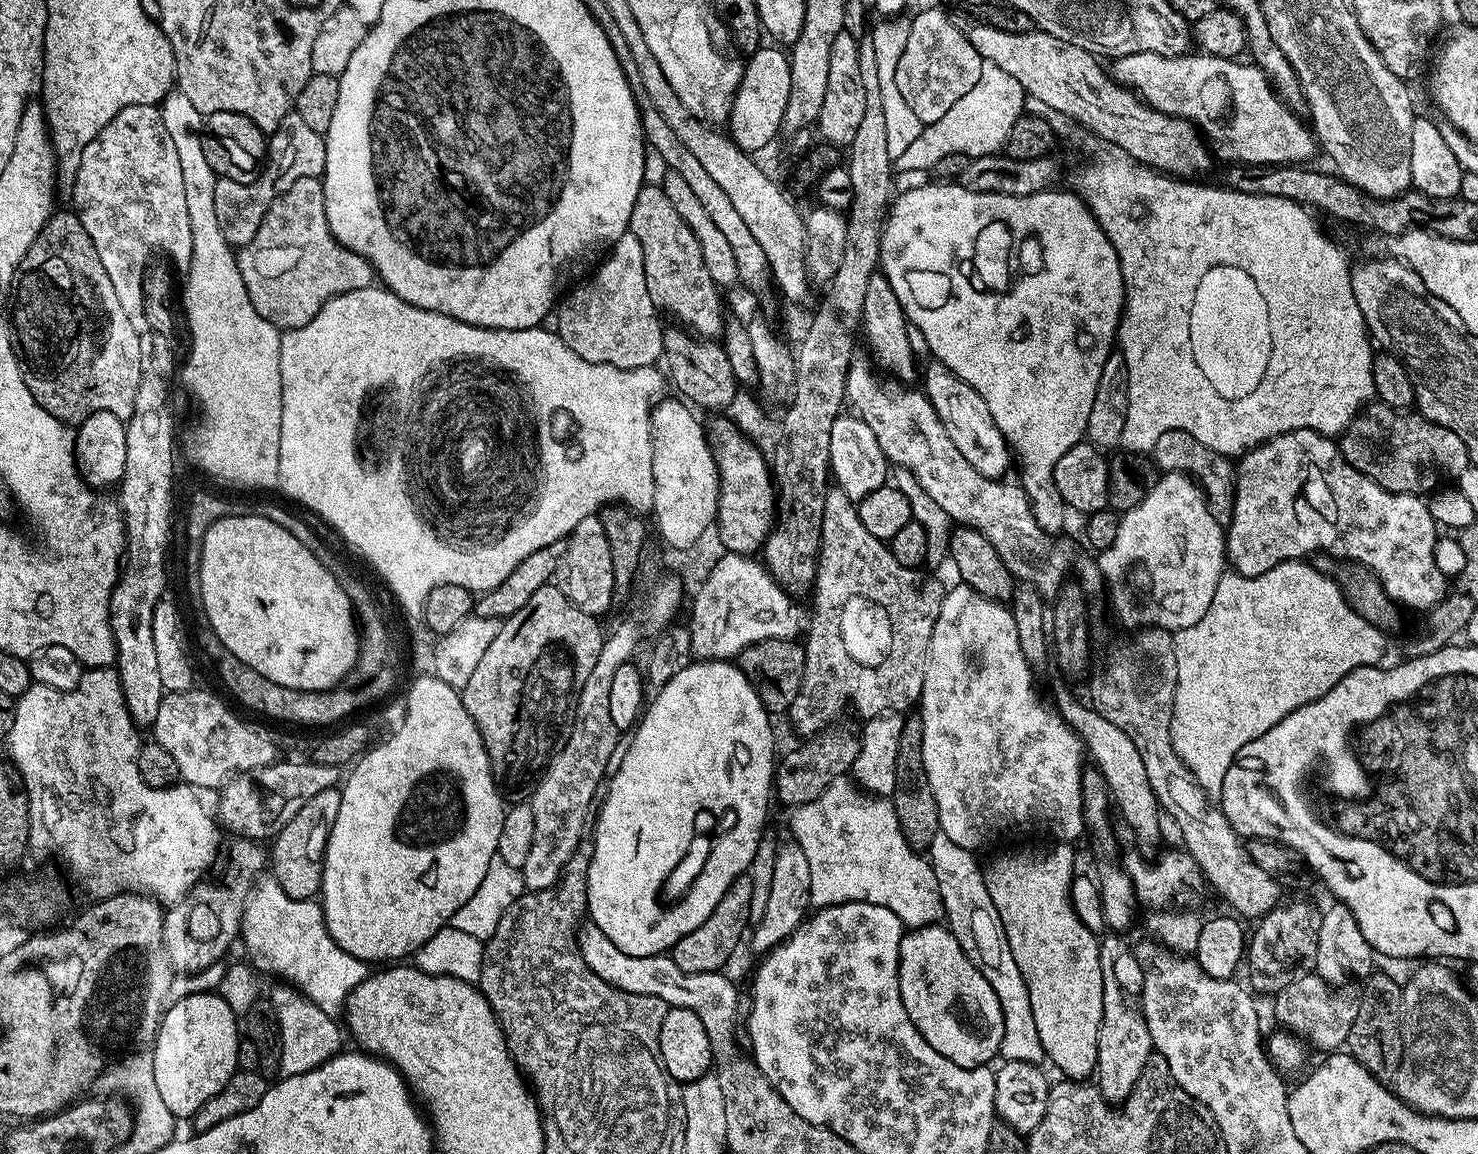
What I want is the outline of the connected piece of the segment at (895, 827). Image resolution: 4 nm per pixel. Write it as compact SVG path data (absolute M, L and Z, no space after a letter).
M841 778L835 780L814 802L799 805L793 812L796 813L792 816L790 836L810 862L810 898L813 909L850 902L870 902L886 906L886 910L894 910L894 914L898 914L908 930L940 924L945 919L938 878L929 861L906 842L891 799L865 794L851 779Z

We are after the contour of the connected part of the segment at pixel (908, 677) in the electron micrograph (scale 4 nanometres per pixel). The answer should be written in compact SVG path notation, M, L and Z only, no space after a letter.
M839 490L829 491L824 497L824 513L820 523L820 550L815 557L816 579L814 581L814 593L816 597L812 600L812 612L810 608L810 623L806 628L806 637L803 641L806 662L804 663L804 677L800 680L800 689L794 698L794 702L788 707L787 719L792 719L792 724L801 732L801 737L811 738L819 736L825 728L833 727L837 723L839 716L844 716L847 712L857 712L861 716L861 721L873 720L876 716L885 714L900 714L919 701L922 694L922 686L926 678L926 662L928 661L928 647L930 638L934 630L934 622L938 622L938 610L942 610L946 584L940 580L935 580L932 576L927 576L927 571L907 568L898 562L896 553L885 541L874 538L866 526L862 526L859 507L851 500L846 498L846 494Z

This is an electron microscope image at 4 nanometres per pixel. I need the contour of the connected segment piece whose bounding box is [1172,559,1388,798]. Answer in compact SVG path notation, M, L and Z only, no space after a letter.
M1303 559L1283 560L1281 564L1274 565L1261 576L1241 576L1235 570L1229 571L1220 577L1218 590L1214 590L1214 602L1210 602L1210 610L1206 610L1206 614L1202 614L1202 618L1194 622L1194 626L1179 629L1173 635L1174 658L1178 662L1178 682L1172 707L1172 745L1174 750L1178 750L1182 762L1186 762L1188 769L1198 778L1198 782L1206 790L1209 798L1219 797L1222 782L1226 778L1226 770L1230 770L1232 760L1238 754L1238 750L1242 750L1242 746L1266 734L1266 730L1282 722L1286 714L1322 698L1343 676L1350 674L1354 669L1376 666L1383 661L1380 659L1383 658L1384 647L1388 644L1387 638L1384 637L1387 636L1385 629L1370 623L1361 612L1356 611L1348 603L1348 597L1344 595L1343 588L1331 575L1325 574L1311 563L1308 563L1309 565L1304 563L1308 562Z

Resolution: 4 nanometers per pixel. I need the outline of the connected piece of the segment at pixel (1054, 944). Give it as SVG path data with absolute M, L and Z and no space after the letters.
M1052 842L1047 846L1049 848L1020 848L1017 852L1004 852L994 857L988 868L986 864L983 869L984 881L990 902L994 902L994 910L998 910L1010 954L1014 954L1014 962L1026 982L1030 1010L1034 1010L1034 1026L1038 1026L1038 1038L1042 1041L1047 1063L1052 1063L1061 1077L1083 1081L1096 1071L1098 1030L1102 1026L1100 940L1097 933L1082 926L1070 902L1070 886L1077 871L1073 845Z

